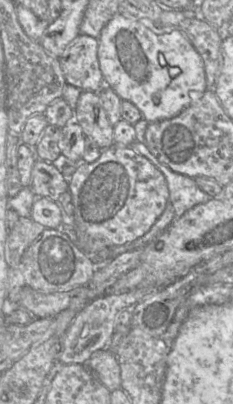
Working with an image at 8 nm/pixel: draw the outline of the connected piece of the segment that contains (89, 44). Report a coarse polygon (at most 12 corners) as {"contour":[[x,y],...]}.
{"contour":[[79,34],[58,60],[67,84],[104,87],[98,39]]}

